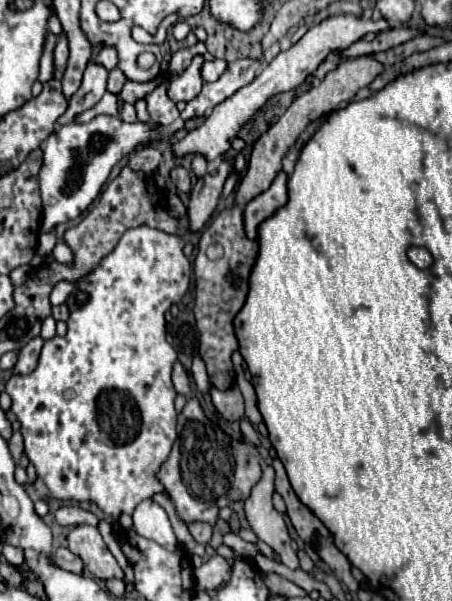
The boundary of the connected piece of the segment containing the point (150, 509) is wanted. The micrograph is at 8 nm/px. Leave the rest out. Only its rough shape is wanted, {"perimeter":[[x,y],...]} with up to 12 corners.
{"perimeter":[[151,499],[137,505],[133,529],[141,537],[177,551],[165,509]]}

